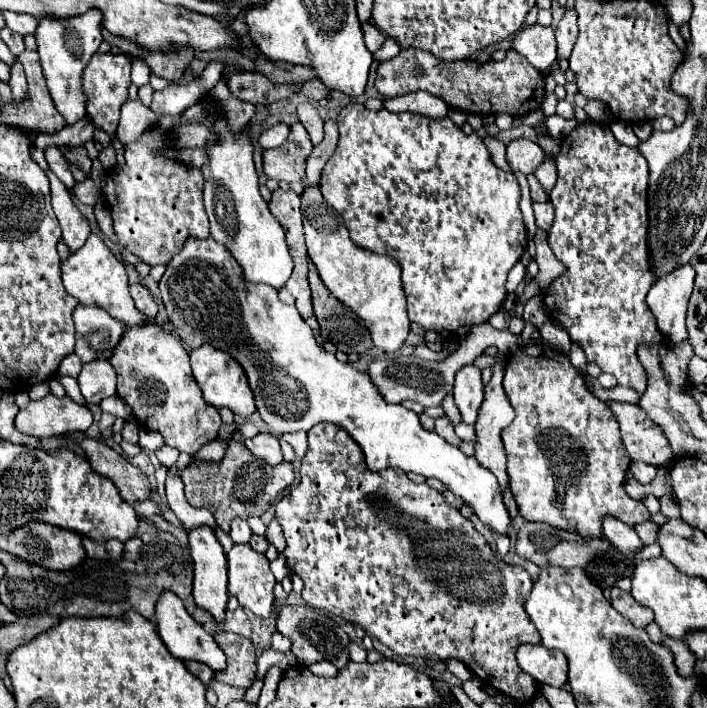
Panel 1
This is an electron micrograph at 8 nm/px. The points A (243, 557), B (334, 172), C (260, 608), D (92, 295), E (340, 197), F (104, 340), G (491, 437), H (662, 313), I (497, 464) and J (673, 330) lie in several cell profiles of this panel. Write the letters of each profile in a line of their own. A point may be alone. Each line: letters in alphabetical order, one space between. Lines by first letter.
A C
B E
D
F
G I
H J

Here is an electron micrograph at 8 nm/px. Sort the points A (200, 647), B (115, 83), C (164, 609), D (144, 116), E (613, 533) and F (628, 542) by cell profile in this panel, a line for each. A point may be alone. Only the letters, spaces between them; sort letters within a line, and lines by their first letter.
A C
B
D
E F

